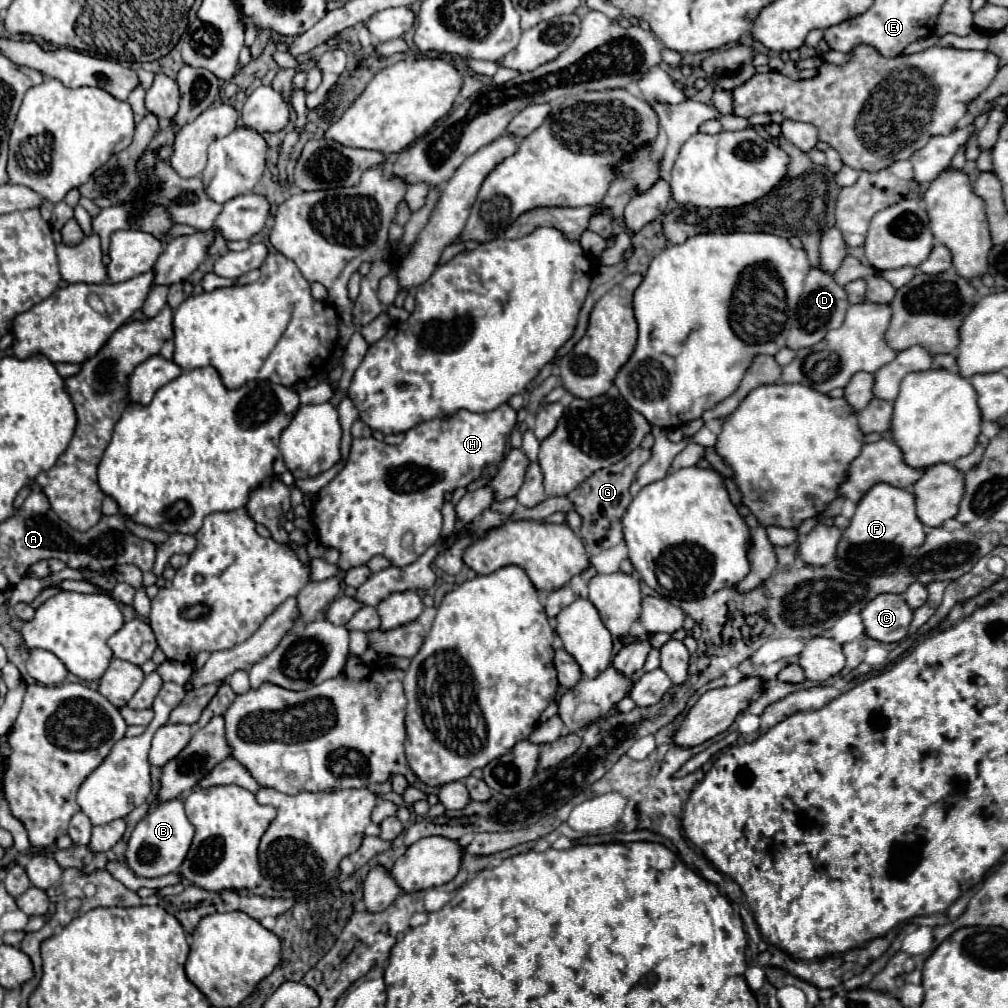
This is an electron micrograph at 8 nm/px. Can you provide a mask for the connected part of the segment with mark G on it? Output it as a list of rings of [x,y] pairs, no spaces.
[[[636,448],[632,450],[624,460],[608,466],[608,468],[600,468],[596,470],[592,476],[588,476],[578,488],[570,490],[566,494],[566,498],[572,502],[574,510],[582,516],[582,528],[580,528],[580,536],[582,540],[588,544],[590,554],[600,554],[612,546],[616,546],[618,542],[622,542],[622,524],[620,518],[624,514],[624,510],[628,508],[628,504],[632,502],[632,494],[630,494],[630,484],[638,472],[638,468],[650,458],[650,450],[642,450]]]

